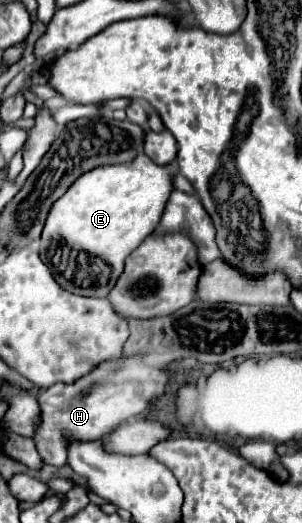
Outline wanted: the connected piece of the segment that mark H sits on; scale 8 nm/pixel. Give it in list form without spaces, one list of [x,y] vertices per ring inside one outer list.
[[[141,357],[115,359],[97,365],[89,375],[75,383],[55,383],[53,387],[39,393],[37,401],[41,407],[41,423],[35,429],[35,447],[47,463],[63,467],[67,463],[67,447],[75,441],[97,441],[105,437],[117,423],[133,419],[147,411],[151,399],[163,395],[167,373],[157,367],[141,363]]]

